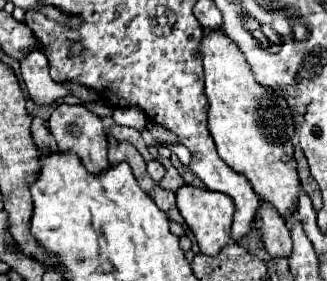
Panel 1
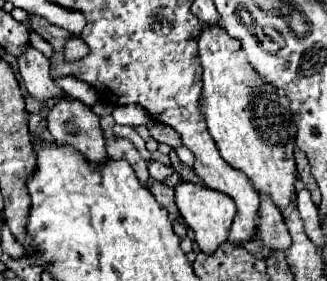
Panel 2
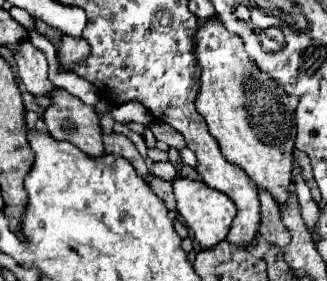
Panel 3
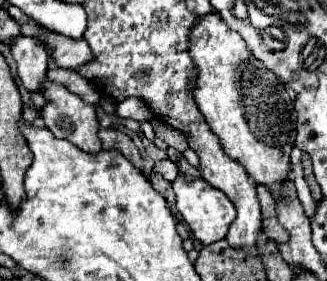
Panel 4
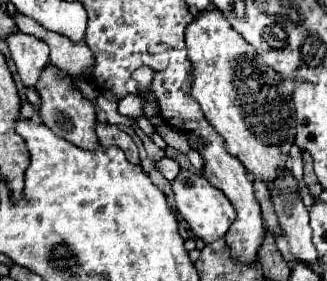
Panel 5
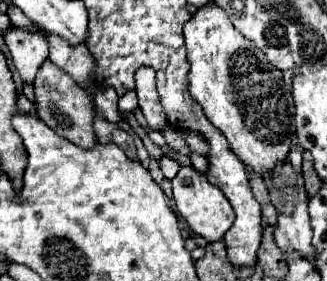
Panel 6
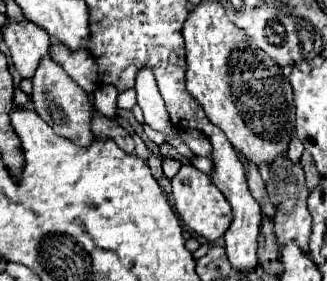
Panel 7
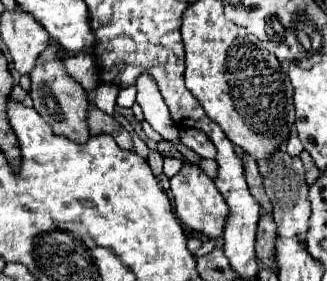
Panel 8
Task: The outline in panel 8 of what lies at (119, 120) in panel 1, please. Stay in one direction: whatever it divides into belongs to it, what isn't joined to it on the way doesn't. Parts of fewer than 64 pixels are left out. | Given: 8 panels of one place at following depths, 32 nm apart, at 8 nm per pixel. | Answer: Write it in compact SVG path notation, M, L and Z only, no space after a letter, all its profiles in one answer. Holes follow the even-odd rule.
M134 86L120 90L120 94L118 94L118 106L122 106L122 108L132 108L134 102L136 102L136 88L134 88Z

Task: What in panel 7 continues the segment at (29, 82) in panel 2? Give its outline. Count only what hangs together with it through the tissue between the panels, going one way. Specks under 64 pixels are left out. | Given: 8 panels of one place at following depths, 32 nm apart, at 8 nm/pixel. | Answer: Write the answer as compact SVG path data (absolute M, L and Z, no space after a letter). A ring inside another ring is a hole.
M8 18L8 24L2 28L4 42L10 50L14 68L22 78L32 78L42 56L48 54L50 36L36 26L32 20L14 22Z

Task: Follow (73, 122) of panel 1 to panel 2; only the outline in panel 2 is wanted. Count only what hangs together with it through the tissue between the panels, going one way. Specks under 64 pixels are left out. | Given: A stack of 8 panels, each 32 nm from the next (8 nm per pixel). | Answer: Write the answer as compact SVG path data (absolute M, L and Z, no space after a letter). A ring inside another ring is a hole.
M62 96L50 110L46 122L56 144L76 148L90 162L90 166L104 164L106 146L100 118L86 104L80 100L70 102Z

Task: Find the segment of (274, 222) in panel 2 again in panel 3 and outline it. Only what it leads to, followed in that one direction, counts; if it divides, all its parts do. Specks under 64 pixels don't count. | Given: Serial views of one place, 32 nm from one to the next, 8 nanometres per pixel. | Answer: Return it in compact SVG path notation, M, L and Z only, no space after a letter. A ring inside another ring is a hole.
M258 190L258 196L260 196L260 208L262 208L262 214L260 214L262 220L260 220L258 232L268 244L284 248L284 244L288 244L290 236L288 236L288 230L284 228L284 224L280 220L280 208L268 192Z

